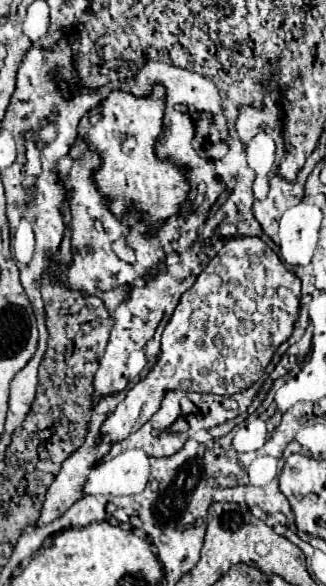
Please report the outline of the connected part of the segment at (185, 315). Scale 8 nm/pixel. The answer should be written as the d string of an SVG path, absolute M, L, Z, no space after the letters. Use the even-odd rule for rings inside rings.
M229 238L209 266L199 274L193 288L189 288L169 320L161 336L161 356L145 380L135 384L123 402L117 404L113 414L101 424L97 444L117 444L129 434L137 432L157 410L167 390L183 392L211 392L211 394L237 394L251 388L265 372L277 346L293 332L293 322L299 312L301 282L277 258L277 254L261 238Z

